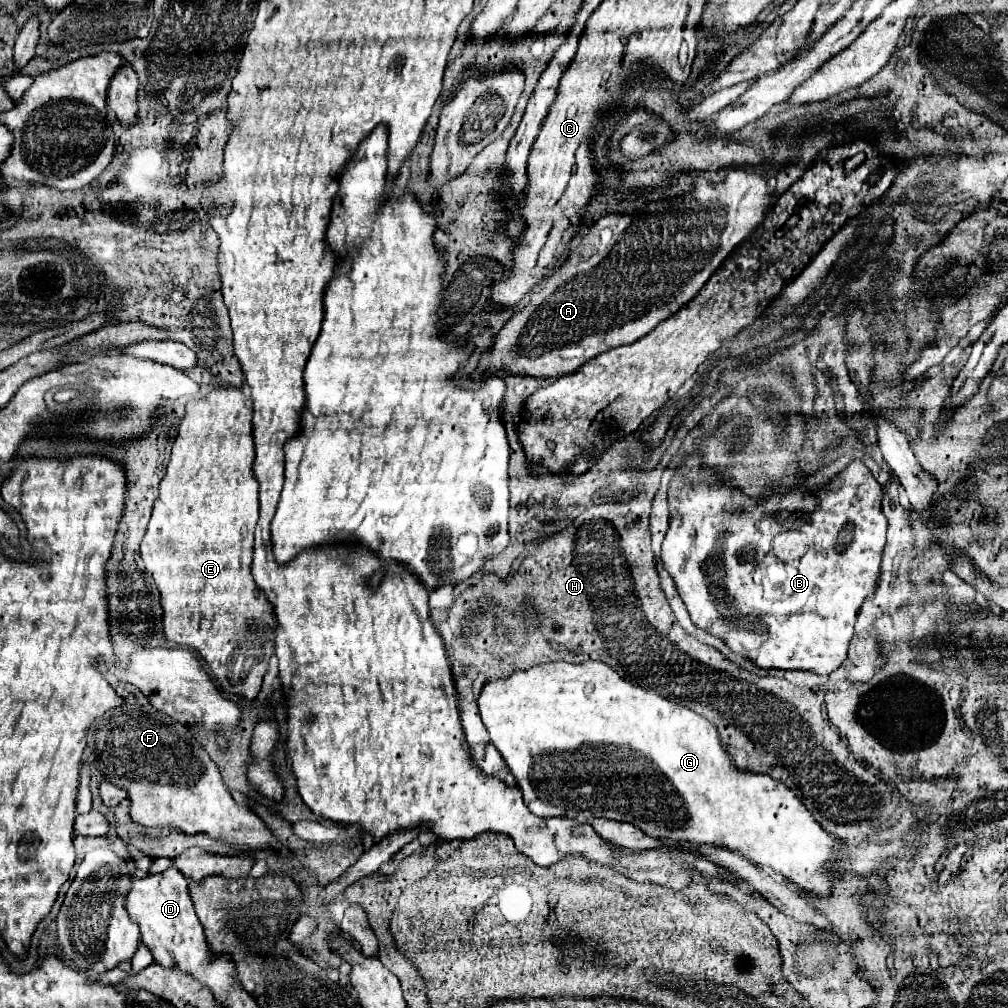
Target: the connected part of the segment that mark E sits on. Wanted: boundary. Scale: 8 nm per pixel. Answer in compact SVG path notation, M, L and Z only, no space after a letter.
M217 388L213 392L209 392L207 398L203 400L191 400L187 404L187 412L179 424L179 434L173 442L173 452L171 452L171 460L167 466L167 472L159 484L159 498L153 504L153 514L151 514L151 522L147 528L147 534L141 542L141 558L145 562L145 570L151 574L151 578L155 580L159 594L161 594L161 608L163 608L163 634L167 636L167 640L181 644L181 646L189 646L193 650L199 652L199 656L203 658L203 662L207 664L207 668L211 670L211 674L215 676L215 682L219 686L221 692L237 696L245 702L251 702L257 698L259 690L261 690L261 682L263 676L267 672L269 666L269 658L275 654L275 614L271 604L267 604L267 598L263 596L263 592L259 592L253 576L251 576L251 558L253 558L253 534L255 534L255 524L259 520L259 482L255 480L255 474L251 470L253 466L253 458L255 458L255 450L253 450L253 434L251 434L251 408L247 404L247 398L241 390L231 390L231 388Z

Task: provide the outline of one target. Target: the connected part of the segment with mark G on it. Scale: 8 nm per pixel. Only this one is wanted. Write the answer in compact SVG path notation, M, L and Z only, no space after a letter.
M587 660L581 664L569 664L569 662L553 662L553 664L539 664L529 670L519 670L513 672L509 678L501 678L497 682L487 682L479 696L477 696L477 706L479 706L479 716L485 722L487 732L491 734L491 744L501 752L503 760L507 762L511 774L517 780L517 786L521 786L523 800L527 806L539 814L539 816L567 816L575 818L579 822L587 822L589 818L609 818L609 820L619 820L619 822L629 822L637 828L641 828L647 836L659 838L659 840L669 840L669 842L693 842L693 844L717 844L725 846L729 850L741 852L749 862L769 866L773 872L781 874L787 882L795 884L799 890L813 890L821 896L827 896L833 888L833 884L839 880L837 876L831 876L831 866L829 860L833 858L835 852L841 850L841 842L835 840L831 834L823 832L823 828L813 820L811 812L803 806L803 802L781 782L769 778L769 776L759 776L759 774L749 774L745 770L739 770L733 766L731 756L725 752L717 728L699 716L697 712L673 704L659 696L653 690L645 690L641 686L633 686L627 680L623 680L609 664L597 662L597 660Z

